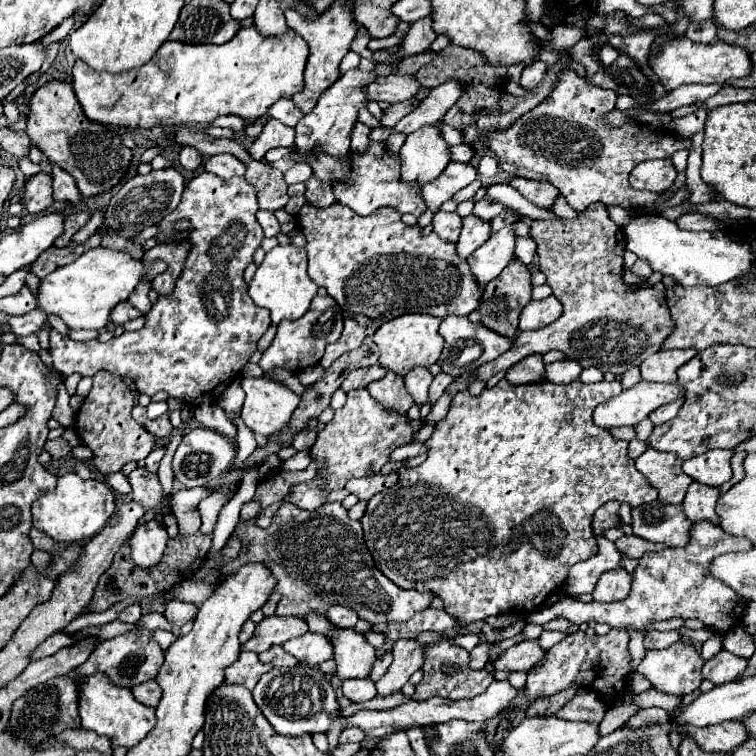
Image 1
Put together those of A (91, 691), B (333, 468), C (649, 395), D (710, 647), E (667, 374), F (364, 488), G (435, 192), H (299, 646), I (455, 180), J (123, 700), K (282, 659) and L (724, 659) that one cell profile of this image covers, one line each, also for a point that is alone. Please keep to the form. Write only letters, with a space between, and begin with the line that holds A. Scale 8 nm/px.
A J
B
C
D
E
F
G I
H
K
L

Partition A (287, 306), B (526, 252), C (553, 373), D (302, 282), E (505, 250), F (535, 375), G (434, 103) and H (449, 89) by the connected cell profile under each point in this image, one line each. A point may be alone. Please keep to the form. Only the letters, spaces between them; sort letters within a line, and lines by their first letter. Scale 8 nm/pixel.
A D
B
C
E
F
G H

